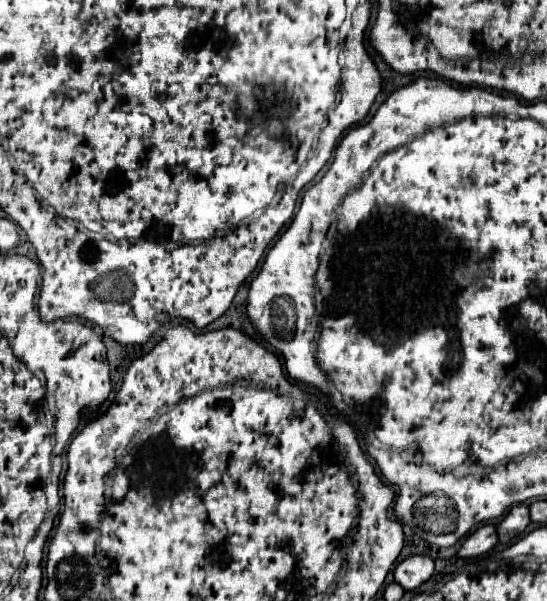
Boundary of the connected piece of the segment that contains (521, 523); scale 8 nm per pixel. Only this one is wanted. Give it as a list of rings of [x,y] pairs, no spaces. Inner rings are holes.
[[[518,504],[508,510],[508,514],[498,522],[498,540],[500,544],[510,544],[518,534],[522,534],[530,526],[528,506]]]

